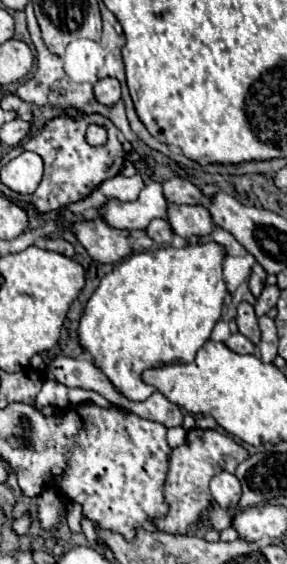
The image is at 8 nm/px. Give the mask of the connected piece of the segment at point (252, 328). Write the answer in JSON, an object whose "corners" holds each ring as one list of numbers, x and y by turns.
{"corners":[[242,303,242,305,238,307,236,323,238,323,238,331,240,331,244,337,248,337,254,345,258,345,258,341,260,341,260,329,258,329,258,317,256,317,252,305]]}

